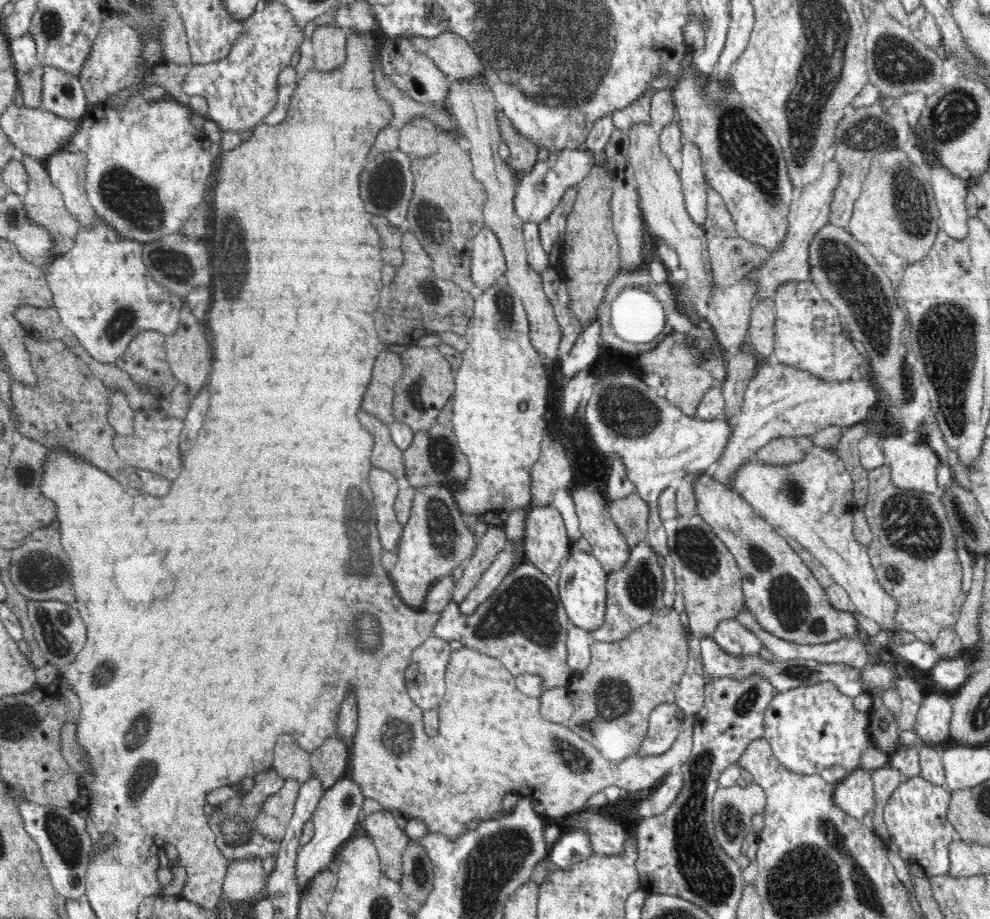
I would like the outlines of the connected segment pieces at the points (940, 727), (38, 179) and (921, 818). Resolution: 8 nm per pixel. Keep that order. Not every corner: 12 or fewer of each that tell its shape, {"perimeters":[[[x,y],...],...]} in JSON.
{"perimeters":[[[925,693],[915,731],[926,745],[947,742],[954,696]],[[18,157],[29,176],[28,221],[46,227],[52,254],[74,246],[80,228],[43,160]],[[906,777],[884,806],[910,875],[949,870],[947,788]]]}

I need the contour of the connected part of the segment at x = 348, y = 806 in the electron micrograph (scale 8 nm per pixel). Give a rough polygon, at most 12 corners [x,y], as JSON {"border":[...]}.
{"border":[[350,765],[312,814],[313,839],[298,844],[301,896],[359,833],[364,799]]}

